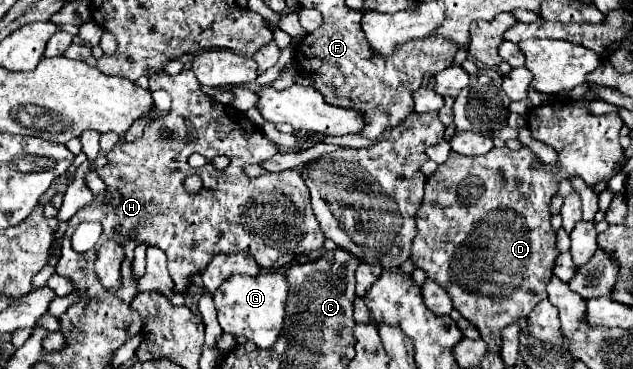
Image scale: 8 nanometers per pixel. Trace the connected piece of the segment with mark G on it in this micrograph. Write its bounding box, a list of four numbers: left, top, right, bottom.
[214,271,288,349]

